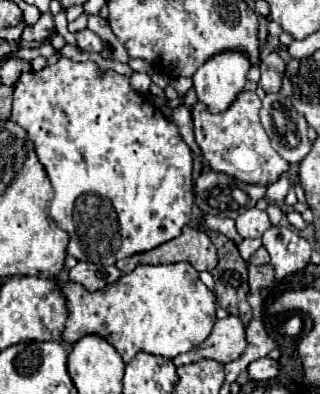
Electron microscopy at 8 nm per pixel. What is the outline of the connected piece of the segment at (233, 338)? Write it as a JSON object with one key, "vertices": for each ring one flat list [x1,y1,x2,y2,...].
{"vertices":[[228,316,224,320,216,320,212,334,198,348,192,348,190,352,176,356,172,362,176,366,182,366,198,362,202,358,212,358,216,362,226,364,240,358,246,346,246,328,242,320,238,316]]}

